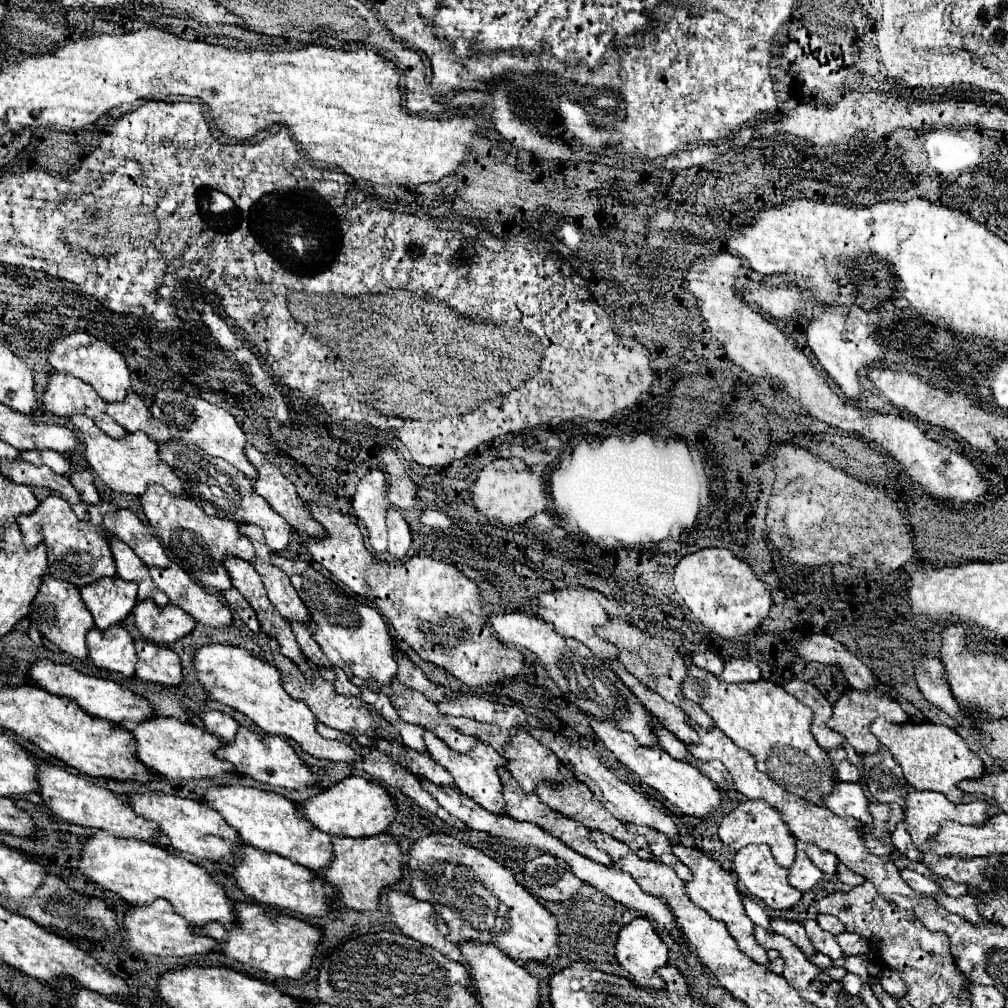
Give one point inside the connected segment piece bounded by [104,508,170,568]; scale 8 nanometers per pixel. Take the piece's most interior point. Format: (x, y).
(124, 524)

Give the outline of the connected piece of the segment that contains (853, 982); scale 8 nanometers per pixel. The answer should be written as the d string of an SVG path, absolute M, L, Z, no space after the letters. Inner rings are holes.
M846 974L844 976L844 994L846 996L858 996L860 994L860 978Z

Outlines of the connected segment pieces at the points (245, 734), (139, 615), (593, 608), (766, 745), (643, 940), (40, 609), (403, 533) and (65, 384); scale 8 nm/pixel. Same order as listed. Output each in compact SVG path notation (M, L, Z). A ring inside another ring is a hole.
M240 728L234 744L218 750L216 756L220 760L234 764L234 768L240 774L252 776L254 780L266 782L272 786L282 786L282 788L290 788L290 790L304 790L304 788L310 788L316 784L312 770L300 760L300 756L294 752L294 748L280 736L262 736L262 734L254 734L246 728Z
M140 600L134 608L134 620L142 636L156 644L170 644L188 636L196 622L174 604L160 608L154 600Z
M562 588L562 590L552 590L552 592L540 594L538 602L540 602L538 604L538 616L542 620L546 620L546 622L552 622L554 630L558 634L564 634L564 636L580 640L600 660L612 660L612 656L614 658L618 656L618 648L614 644L602 640L596 634L596 624L606 624L608 622L608 614L604 612L602 604L592 594L586 594L586 592L580 592L580 590L572 590L572 588Z
M684 658L688 676L684 678L682 692L688 700L696 702L736 746L748 750L756 758L756 768L768 774L784 790L802 796L810 802L822 802L832 792L832 760L816 744L810 732L812 710L790 696L782 686L768 680L758 684L724 684L720 678L696 668Z
M634 918L620 930L616 958L638 984L656 988L664 986L664 980L656 974L656 968L666 964L668 948L648 918Z
M42 576L42 586L40 586L36 598L32 600L30 622L38 628L38 632L44 638L48 638L52 644L56 644L62 652L66 652L78 660L88 658L86 632L94 626L94 620L80 598L80 590L74 584L62 582L54 576Z
M388 508L386 524L388 524L388 552L398 560L406 558L406 552L410 550L412 544L408 522L402 518L402 514L396 508Z
M50 372L50 378L44 384L42 404L56 416L86 414L112 438L126 436L126 430L106 414L106 402L96 394L96 390L82 380L76 380L76 376L68 376L68 372Z

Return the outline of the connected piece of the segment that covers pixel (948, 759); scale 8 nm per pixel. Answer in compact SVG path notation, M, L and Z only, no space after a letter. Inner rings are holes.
M876 718L870 732L884 744L904 772L908 784L916 790L934 790L952 802L962 802L962 790L956 786L964 778L980 778L984 774L982 760L968 748L968 744L950 728L932 722L892 724Z

